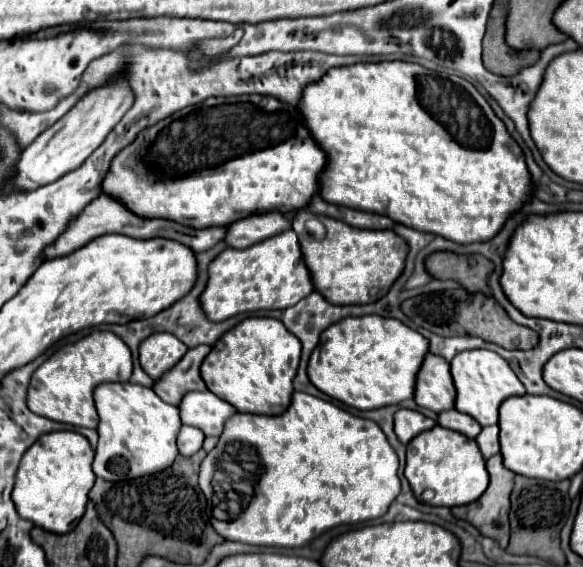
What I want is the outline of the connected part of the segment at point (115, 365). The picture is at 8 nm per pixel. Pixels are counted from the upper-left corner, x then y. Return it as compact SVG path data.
M92 331L80 341L60 347L34 371L28 387L28 407L52 421L96 429L99 422L93 399L96 385L108 381L124 383L130 375L132 355L130 349L126 349L126 343L112 331Z

